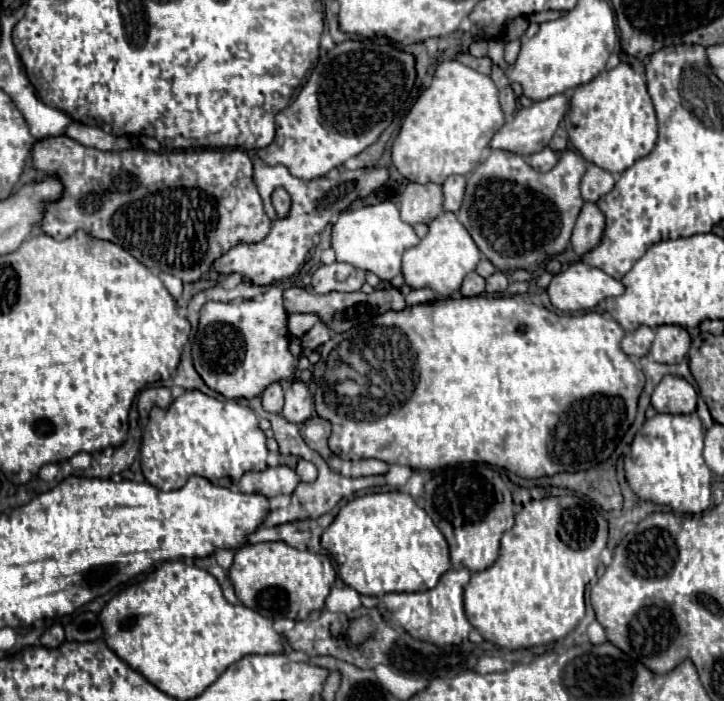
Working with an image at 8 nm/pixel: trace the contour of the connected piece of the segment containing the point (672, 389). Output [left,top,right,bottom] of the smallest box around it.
[651,374,697,414]

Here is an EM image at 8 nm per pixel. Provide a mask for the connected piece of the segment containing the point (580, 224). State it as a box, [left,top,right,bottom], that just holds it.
[571,202,605,256]

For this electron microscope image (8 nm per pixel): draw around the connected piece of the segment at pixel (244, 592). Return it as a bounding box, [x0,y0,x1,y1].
[229,542,335,620]

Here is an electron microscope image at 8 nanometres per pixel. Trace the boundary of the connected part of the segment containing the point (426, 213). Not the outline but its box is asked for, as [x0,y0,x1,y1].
[401,182,443,224]

